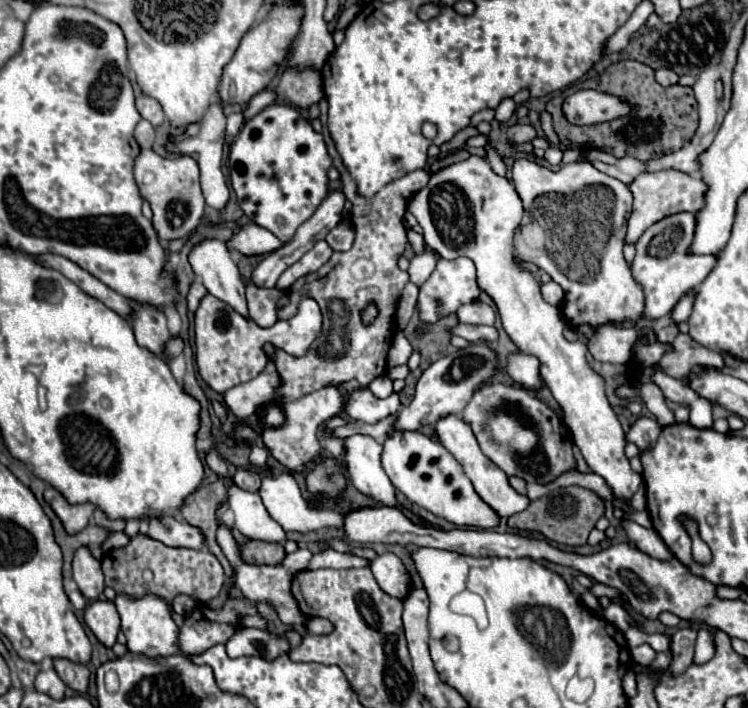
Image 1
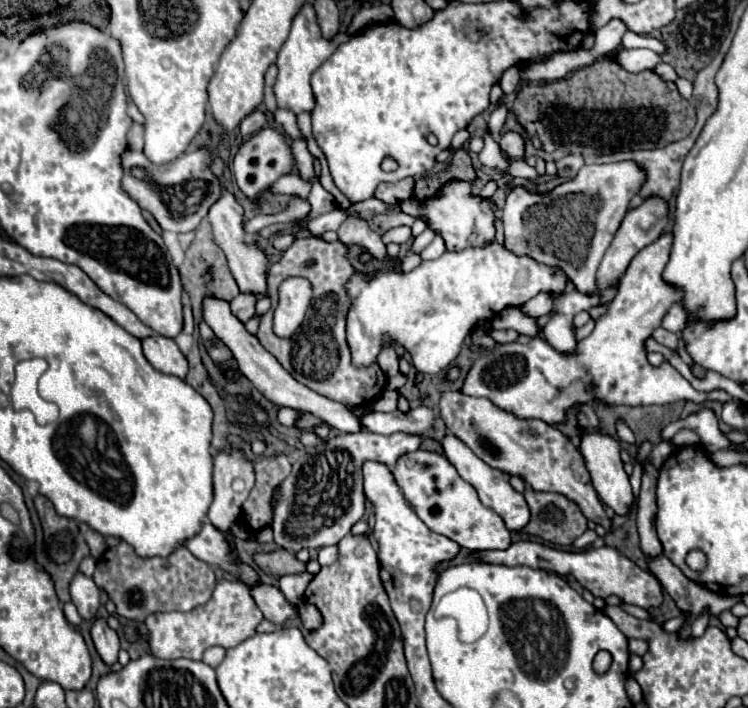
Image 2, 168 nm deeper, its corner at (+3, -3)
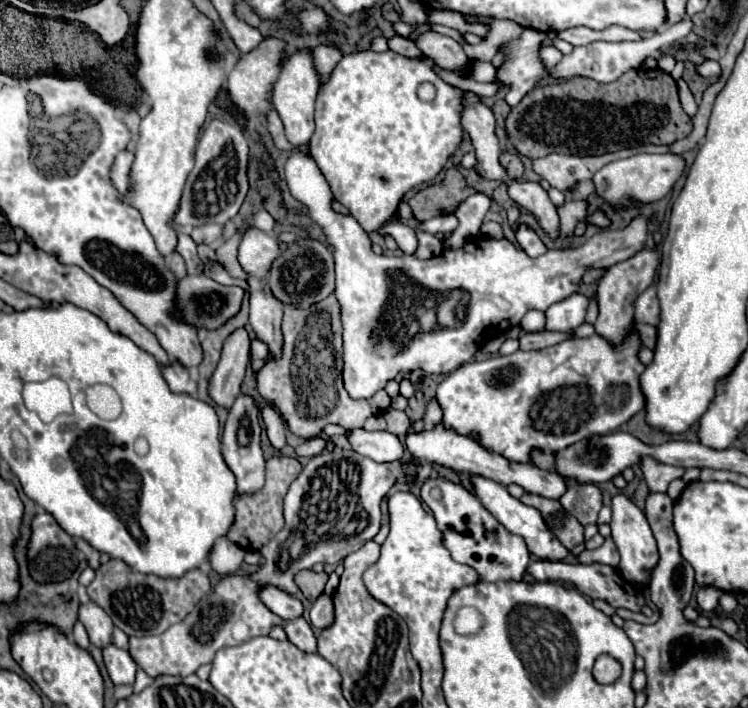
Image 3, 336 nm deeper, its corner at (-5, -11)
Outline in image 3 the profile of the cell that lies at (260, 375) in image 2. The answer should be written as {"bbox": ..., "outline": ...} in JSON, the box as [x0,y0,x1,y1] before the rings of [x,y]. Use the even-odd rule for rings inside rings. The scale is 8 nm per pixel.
{"bbox":[349,429,405,463],"outline":[[[355,429],[349,437],[349,443],[353,451],[357,451],[363,457],[369,457],[377,463],[391,463],[391,461],[401,461],[405,455],[405,443],[389,433],[389,431],[363,431]]]}

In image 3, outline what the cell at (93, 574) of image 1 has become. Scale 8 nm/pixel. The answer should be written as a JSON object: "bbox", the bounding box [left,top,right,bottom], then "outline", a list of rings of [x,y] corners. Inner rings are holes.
{"bbox":[79,601,113,649],"outline":[[[91,601],[87,605],[81,605],[79,621],[85,625],[85,629],[89,633],[89,639],[95,647],[103,649],[103,647],[111,645],[113,623],[111,623],[111,619],[107,619],[107,613],[97,603]]]}

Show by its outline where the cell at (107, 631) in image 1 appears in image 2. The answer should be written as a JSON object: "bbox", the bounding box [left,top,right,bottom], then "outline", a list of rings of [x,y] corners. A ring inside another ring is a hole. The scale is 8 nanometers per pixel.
{"bbox":[91,617,119,665],"outline":[[[97,617],[91,625],[91,637],[95,643],[97,653],[101,655],[101,659],[107,665],[113,665],[117,661],[117,653],[119,653],[119,635],[109,627],[107,619]]]}

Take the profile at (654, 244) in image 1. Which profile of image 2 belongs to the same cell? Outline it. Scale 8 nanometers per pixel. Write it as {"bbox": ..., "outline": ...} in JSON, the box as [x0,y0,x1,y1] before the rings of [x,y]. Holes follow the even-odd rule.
{"bbox":[463,231,731,425],"outline":[[[667,231],[633,257],[609,311],[595,323],[593,333],[577,343],[577,353],[573,357],[557,353],[541,337],[535,337],[527,345],[507,343],[481,355],[473,363],[463,383],[463,393],[489,397],[497,407],[513,411],[519,417],[543,419],[551,425],[561,423],[565,419],[565,411],[575,403],[591,403],[595,395],[607,405],[665,405],[675,401],[705,405],[709,401],[731,401],[731,395],[723,389],[699,393],[677,369],[651,367],[647,363],[643,341],[661,327],[671,305],[683,299],[683,291],[665,283],[661,277],[671,253],[671,243],[673,233]],[[587,383],[595,385],[595,395],[585,391]]]}

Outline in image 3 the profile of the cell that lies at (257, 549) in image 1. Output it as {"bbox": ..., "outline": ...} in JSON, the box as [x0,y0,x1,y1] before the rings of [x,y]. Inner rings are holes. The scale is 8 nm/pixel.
{"bbox":[295,571,329,603],"outline":[[[301,571],[295,577],[295,583],[299,585],[299,589],[303,591],[303,595],[313,603],[325,589],[329,575],[327,573],[315,573],[315,571]]]}

